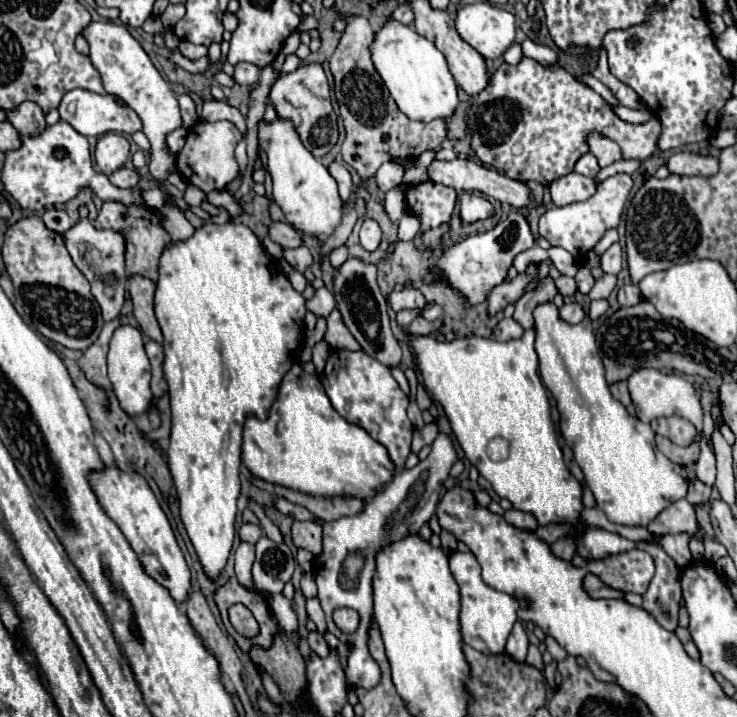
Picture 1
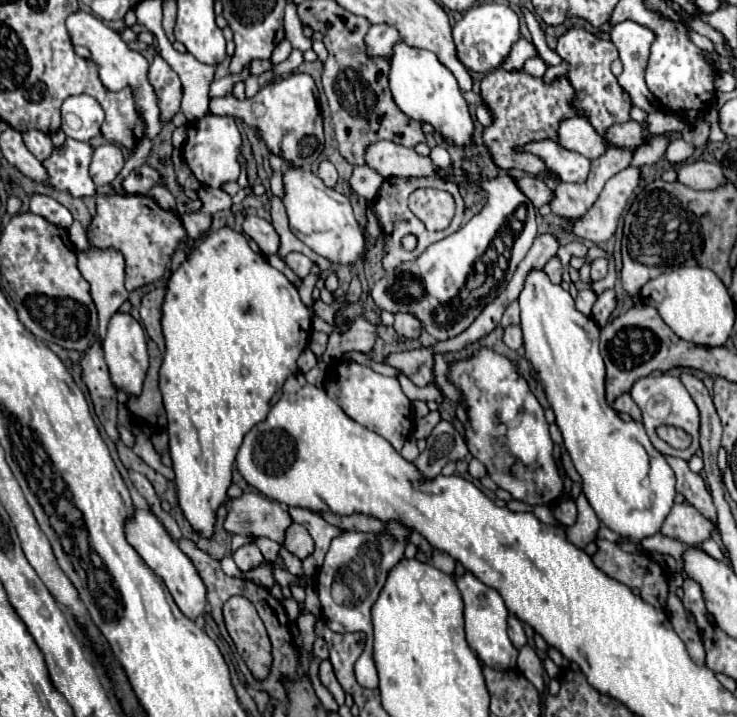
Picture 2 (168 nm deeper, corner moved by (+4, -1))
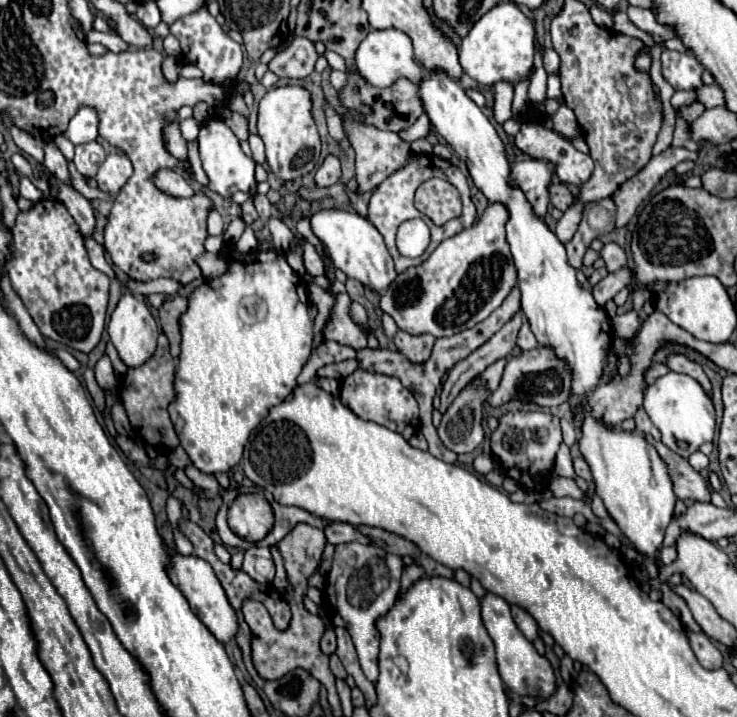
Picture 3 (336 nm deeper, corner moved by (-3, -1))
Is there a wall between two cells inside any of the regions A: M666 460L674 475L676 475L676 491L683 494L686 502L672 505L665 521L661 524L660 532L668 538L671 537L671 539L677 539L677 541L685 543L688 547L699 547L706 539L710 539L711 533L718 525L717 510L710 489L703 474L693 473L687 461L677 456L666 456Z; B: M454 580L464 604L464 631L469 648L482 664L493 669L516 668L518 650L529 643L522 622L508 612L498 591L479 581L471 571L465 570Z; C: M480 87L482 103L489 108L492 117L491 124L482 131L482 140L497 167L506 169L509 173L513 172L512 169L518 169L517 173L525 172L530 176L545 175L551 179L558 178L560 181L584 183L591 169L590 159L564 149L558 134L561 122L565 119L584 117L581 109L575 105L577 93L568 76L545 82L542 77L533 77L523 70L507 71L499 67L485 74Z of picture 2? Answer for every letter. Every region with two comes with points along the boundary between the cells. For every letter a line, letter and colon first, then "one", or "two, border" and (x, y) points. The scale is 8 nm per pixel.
A: two, border (686, 502), (688, 501), (714, 526)
B: two, border (510, 614), (507, 617), (507, 635), (511, 644), (517, 650)
C: two, border (559, 142), (543, 139), (523, 147), (536, 154), (557, 177)

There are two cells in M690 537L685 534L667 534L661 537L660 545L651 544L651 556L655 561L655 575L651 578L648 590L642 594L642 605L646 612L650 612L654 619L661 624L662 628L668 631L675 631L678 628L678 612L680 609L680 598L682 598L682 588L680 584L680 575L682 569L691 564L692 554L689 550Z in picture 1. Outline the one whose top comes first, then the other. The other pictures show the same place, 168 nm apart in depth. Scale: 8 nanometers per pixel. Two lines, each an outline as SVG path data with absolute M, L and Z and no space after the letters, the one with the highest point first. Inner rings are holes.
M685 533L667 534L660 539L660 546L675 561L680 570L687 568L693 560L688 546L689 540L690 537Z
M651 544L651 556L655 561L655 575L648 590L642 594L640 608L650 612L662 628L675 631L678 628L679 599L682 598L682 571L660 545Z

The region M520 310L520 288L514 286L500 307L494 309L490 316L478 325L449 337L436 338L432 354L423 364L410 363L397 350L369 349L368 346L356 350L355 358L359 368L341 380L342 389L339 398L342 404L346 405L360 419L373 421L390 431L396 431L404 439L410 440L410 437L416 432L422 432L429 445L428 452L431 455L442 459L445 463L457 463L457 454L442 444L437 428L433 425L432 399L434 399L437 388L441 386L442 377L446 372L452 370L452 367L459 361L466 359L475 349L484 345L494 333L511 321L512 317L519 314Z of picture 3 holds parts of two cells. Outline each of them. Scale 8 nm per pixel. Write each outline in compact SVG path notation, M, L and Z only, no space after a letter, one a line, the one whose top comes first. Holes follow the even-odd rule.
M514 286L508 297L506 297L503 303L501 303L500 307L494 309L494 311L490 313L490 316L478 325L474 325L471 329L464 329L464 331L460 331L460 333L455 333L455 335L449 337L436 338L436 342L434 342L434 347L432 348L432 354L428 358L428 361L423 364L410 363L410 361L408 361L408 359L397 350L391 351L387 348L369 349L368 346L364 349L356 350L356 362L358 363L358 367L364 370L364 372L396 377L400 382L402 382L402 385L404 385L404 387L406 387L406 389L408 389L408 391L410 391L410 393L415 397L417 405L419 406L419 432L422 432L427 441L427 445L429 445L428 452L431 453L431 455L434 455L434 457L442 459L445 463L454 464L457 463L457 454L442 444L442 440L437 433L437 428L433 425L432 399L434 399L437 388L441 386L442 377L444 377L446 372L452 370L452 367L454 367L454 365L459 361L466 359L466 357L468 357L470 353L473 353L475 349L484 345L484 343L486 343L494 333L499 329L502 329L508 321L511 321L512 317L519 314L520 310L520 288Z
M358 368L354 373L341 380L341 384L339 398L342 404L346 405L360 419L373 421L390 431L396 431L407 440L419 432L419 406L412 393L396 377L364 372Z

